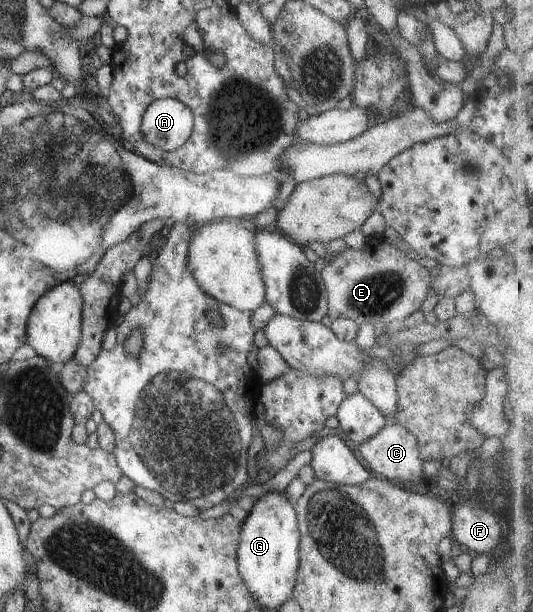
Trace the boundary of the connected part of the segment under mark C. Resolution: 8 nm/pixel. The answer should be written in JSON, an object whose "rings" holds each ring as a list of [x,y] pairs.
{"rings":[[[390,422],[384,425],[376,434],[373,434],[369,439],[366,439],[358,446],[362,460],[366,462],[366,466],[380,474],[384,479],[391,482],[399,483],[406,480],[414,480],[423,478],[421,454],[417,445],[416,437],[408,432],[398,422]]]}

